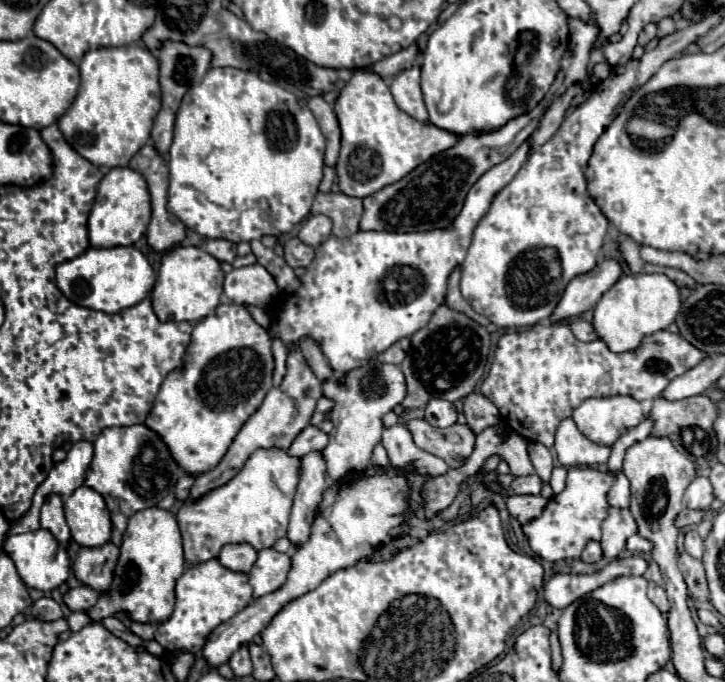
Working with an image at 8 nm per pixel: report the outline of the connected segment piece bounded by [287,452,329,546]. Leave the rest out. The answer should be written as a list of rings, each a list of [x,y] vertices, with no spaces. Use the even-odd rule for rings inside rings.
[[[311,452],[301,458],[301,480],[297,486],[297,496],[293,500],[293,510],[289,516],[287,538],[293,546],[303,546],[309,540],[311,524],[315,522],[317,508],[323,500],[329,480],[325,476],[325,462],[321,452]]]

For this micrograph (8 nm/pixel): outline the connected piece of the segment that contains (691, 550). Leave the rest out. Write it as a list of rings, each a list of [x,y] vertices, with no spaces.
[[[689,530],[687,534],[685,534],[685,552],[687,554],[691,554],[693,558],[701,558],[703,556],[703,538],[695,532],[695,530]]]

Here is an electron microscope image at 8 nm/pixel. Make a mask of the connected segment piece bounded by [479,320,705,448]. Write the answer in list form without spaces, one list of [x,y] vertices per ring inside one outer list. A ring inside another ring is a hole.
[[[543,320],[527,330],[507,332],[499,338],[495,348],[495,358],[489,368],[487,378],[481,384],[481,394],[489,398],[497,408],[499,416],[505,422],[509,430],[523,436],[529,442],[539,442],[547,448],[553,446],[555,428],[563,418],[569,418],[571,412],[587,398],[607,398],[615,394],[625,394],[635,400],[649,400],[657,398],[659,390],[665,388],[673,378],[681,376],[681,372],[691,370],[697,366],[705,354],[697,350],[693,344],[689,344],[683,336],[671,334],[667,330],[659,330],[651,336],[647,336],[641,346],[633,352],[613,354],[609,352],[607,344],[601,340],[595,342],[579,342],[567,324],[551,324],[549,320]]]

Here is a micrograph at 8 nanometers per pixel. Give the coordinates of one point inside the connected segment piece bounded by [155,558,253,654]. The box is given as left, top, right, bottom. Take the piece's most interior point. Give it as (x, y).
(208, 594)

